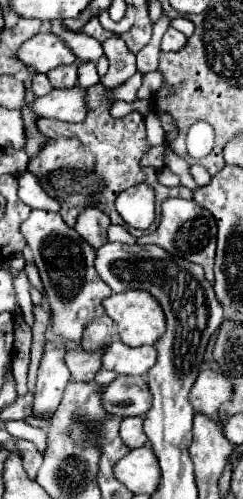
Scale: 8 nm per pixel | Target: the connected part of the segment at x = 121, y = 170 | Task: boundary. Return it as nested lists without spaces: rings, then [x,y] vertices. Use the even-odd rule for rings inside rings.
[[[101,83],[93,85],[93,89],[87,89],[87,117],[81,123],[63,123],[63,121],[53,121],[53,119],[37,119],[37,129],[45,135],[47,143],[45,147],[29,159],[27,163],[27,171],[33,173],[45,193],[53,199],[59,201],[61,209],[59,215],[63,217],[63,221],[73,227],[77,215],[81,213],[81,209],[85,207],[97,207],[103,213],[109,215],[113,225],[121,225],[125,227],[131,235],[141,237],[141,235],[149,235],[157,229],[157,221],[159,221],[159,209],[161,203],[169,197],[185,197],[185,199],[193,199],[193,193],[183,187],[165,187],[157,181],[157,171],[153,167],[141,167],[139,161],[141,157],[149,151],[147,139],[145,139],[145,119],[139,113],[129,113],[123,119],[113,119],[109,115],[111,109],[111,101],[105,95],[105,87]],[[139,183],[147,183],[153,187],[155,191],[155,207],[157,207],[157,221],[151,223],[149,229],[135,229],[131,225],[127,225],[121,215],[115,211],[115,199],[121,191],[125,191],[131,185],[139,185]]]

